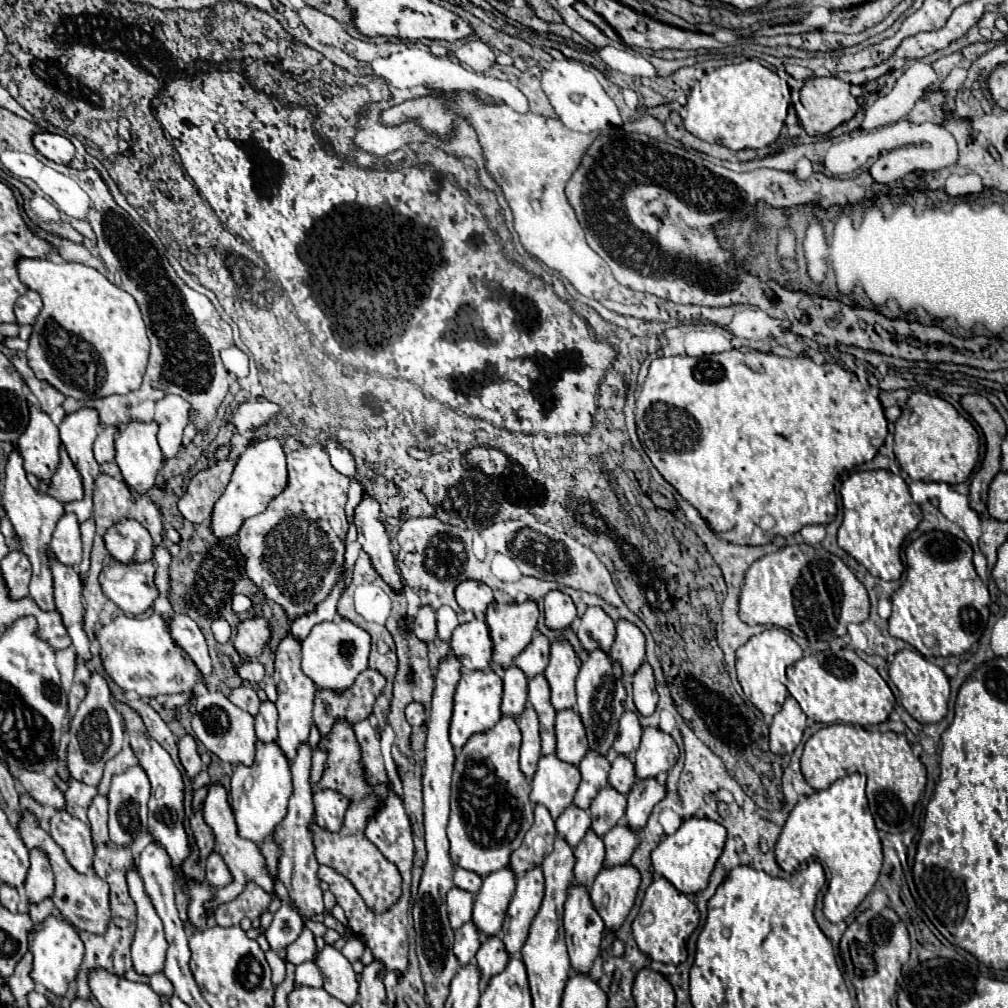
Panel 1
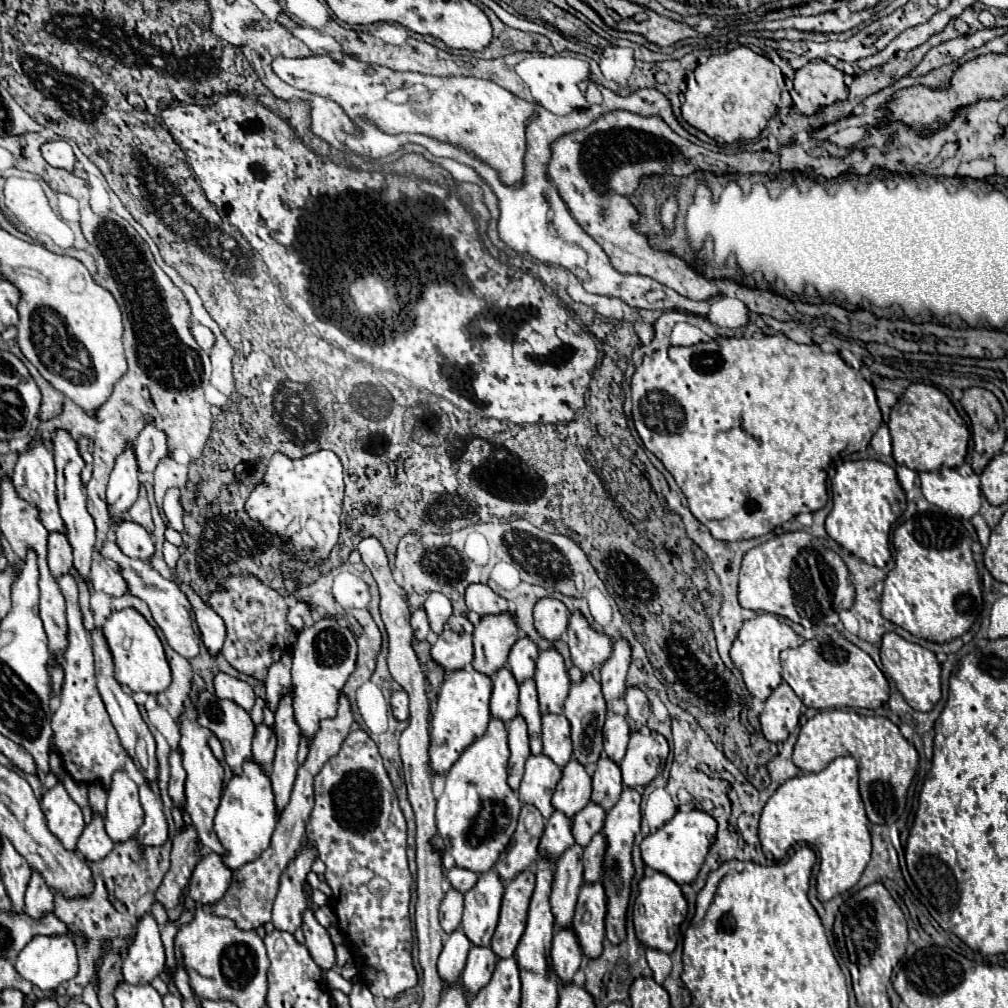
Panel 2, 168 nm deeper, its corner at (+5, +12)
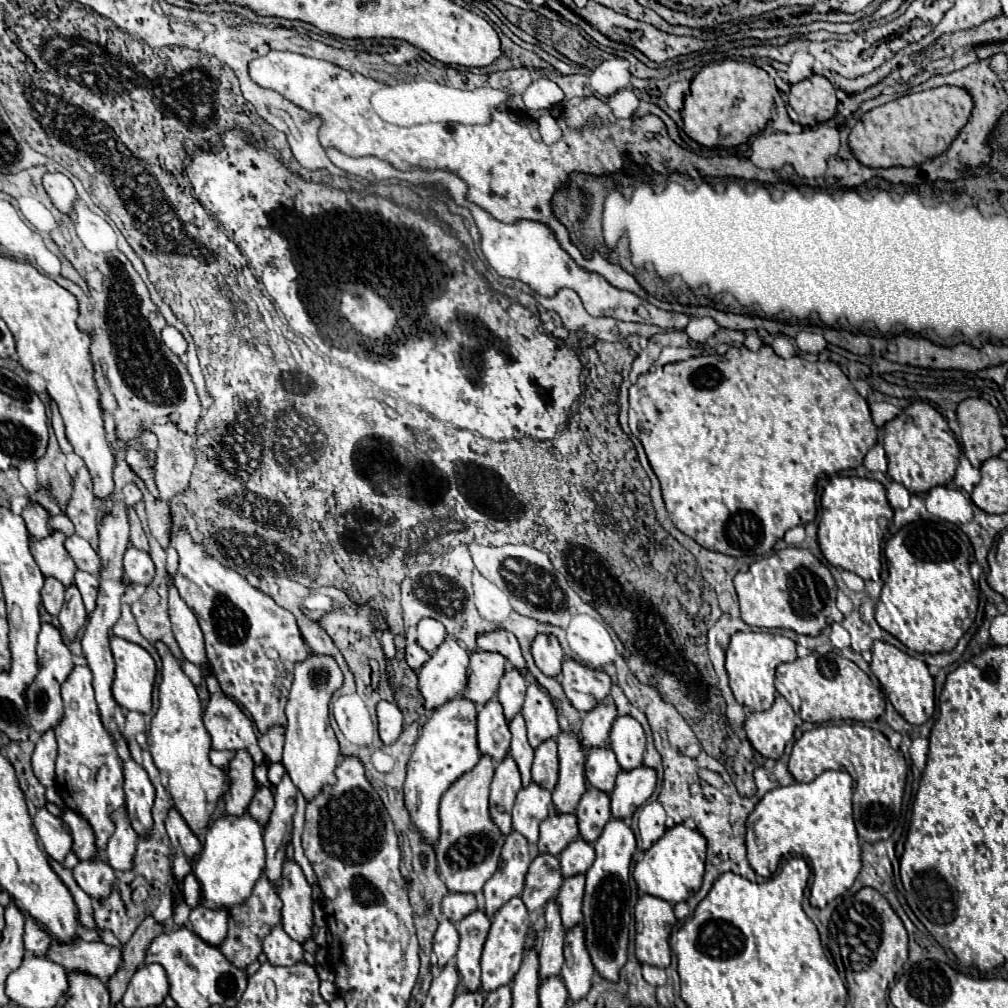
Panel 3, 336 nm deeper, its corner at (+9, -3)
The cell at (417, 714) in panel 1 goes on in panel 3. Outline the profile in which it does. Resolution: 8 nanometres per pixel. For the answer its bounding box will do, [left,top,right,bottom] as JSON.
[377,702,403,744]

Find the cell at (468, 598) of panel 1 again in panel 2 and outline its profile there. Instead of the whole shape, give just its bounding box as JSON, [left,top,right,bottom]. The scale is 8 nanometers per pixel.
[465,585,507,617]

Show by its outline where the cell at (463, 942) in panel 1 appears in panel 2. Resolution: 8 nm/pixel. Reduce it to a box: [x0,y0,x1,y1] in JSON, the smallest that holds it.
[437,929,471,985]

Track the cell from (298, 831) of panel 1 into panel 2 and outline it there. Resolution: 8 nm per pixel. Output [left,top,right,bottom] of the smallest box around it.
[271,843,315,933]

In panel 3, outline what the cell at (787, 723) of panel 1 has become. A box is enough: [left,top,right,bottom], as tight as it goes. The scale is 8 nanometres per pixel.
[743,694,795,760]

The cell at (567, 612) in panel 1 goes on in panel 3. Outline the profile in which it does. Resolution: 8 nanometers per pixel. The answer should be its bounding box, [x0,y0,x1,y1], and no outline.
[531,634,565,676]

